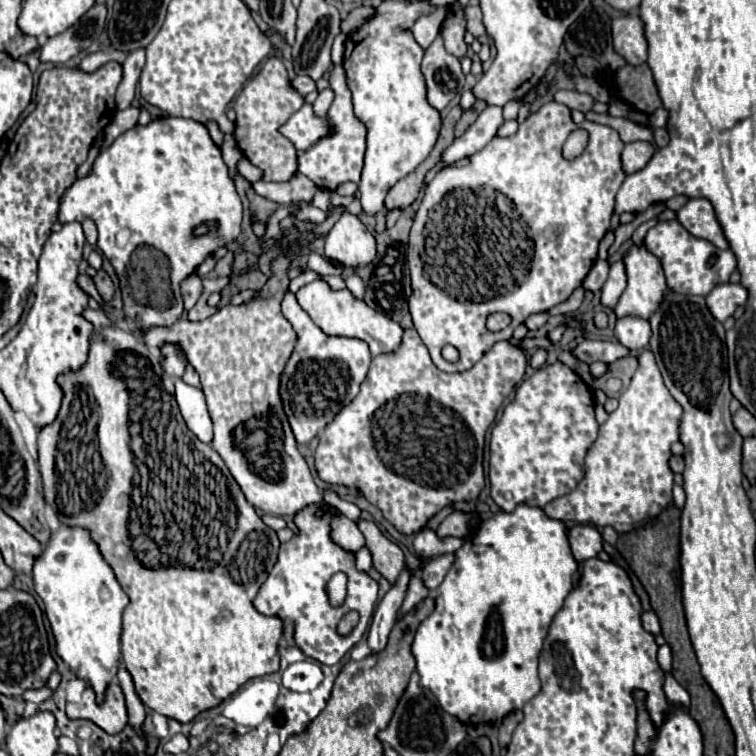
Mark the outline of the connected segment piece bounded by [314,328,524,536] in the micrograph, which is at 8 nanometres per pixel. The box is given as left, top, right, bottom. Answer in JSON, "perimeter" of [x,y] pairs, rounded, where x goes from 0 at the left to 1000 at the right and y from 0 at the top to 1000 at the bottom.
{"perimeter":[[[534,434],[534,444],[532,444],[532,452],[529,458],[521,463],[521,466],[513,466],[513,468],[505,468],[505,471],[495,471],[492,474],[492,484],[489,484],[489,492],[484,497],[484,503],[479,505],[479,513],[474,519],[474,524],[447,545],[447,550],[442,550],[442,556],[426,569],[423,574],[423,587],[418,593],[418,603],[415,603],[415,614],[418,614],[418,624],[423,630],[426,638],[431,640],[447,640],[447,643],[460,643],[460,646],[471,646],[479,651],[479,656],[495,667],[497,672],[505,675],[508,685],[534,709],[542,709],[542,706],[553,706],[563,690],[577,680],[582,677],[587,669],[593,667],[601,667],[601,664],[611,664],[611,661],[627,661],[632,659],[635,648],[640,646],[640,619],[638,619],[638,598],[640,598],[640,574],[643,569],[648,566],[648,561],[653,558],[656,553],[656,545],[659,540],[664,537],[667,526],[677,519],[677,513],[690,505],[693,500],[693,466],[680,460],[677,455],[672,452],[656,452],[622,489],[616,492],[606,492],[606,495],[590,495],[585,489],[579,489],[574,484],[574,479],[569,476],[569,468],[566,468],[566,460],[561,458],[561,452],[556,450],[553,439],[548,434]]]}

